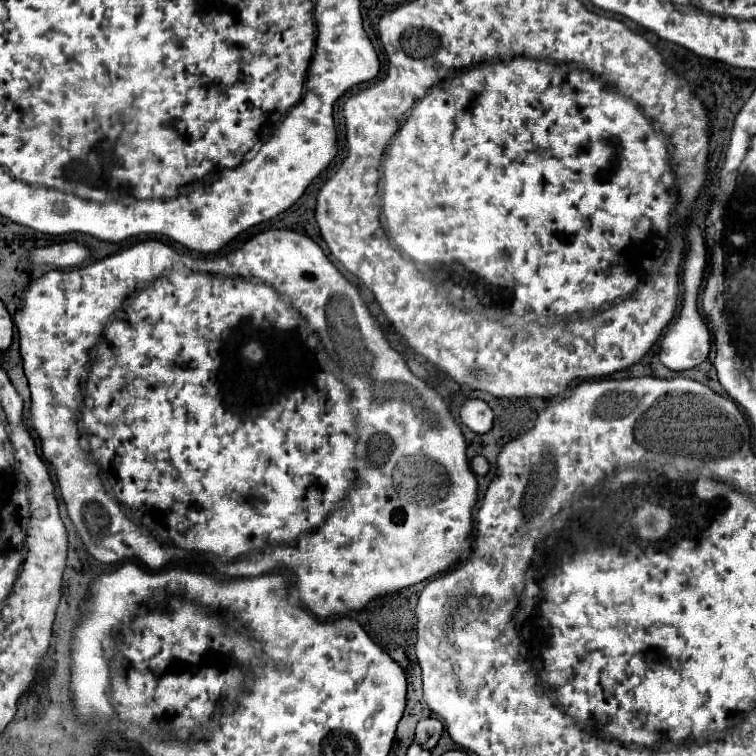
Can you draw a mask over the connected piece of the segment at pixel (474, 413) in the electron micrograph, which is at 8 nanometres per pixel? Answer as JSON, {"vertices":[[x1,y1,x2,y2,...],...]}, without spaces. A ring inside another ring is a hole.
{"vertices":[[468,400,460,410,460,420,476,434,486,434,492,428,494,414,484,400]]}

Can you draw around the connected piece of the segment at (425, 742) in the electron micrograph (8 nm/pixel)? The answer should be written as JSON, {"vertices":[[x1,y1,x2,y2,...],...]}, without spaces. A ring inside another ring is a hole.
{"vertices":[[426,718,426,720,420,720,418,726,416,726,416,742,428,750,432,750,436,746,436,742,440,740,442,736,442,722,436,720,436,718]]}

